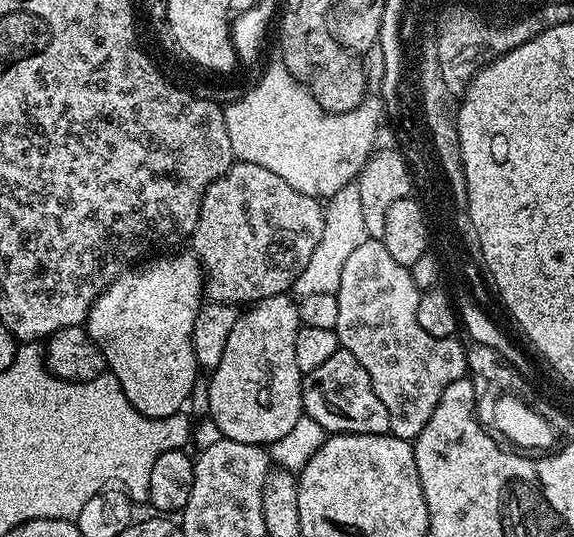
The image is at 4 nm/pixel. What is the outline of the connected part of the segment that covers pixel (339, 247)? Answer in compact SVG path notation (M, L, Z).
M358 183L342 186L333 196L327 197L324 204L324 229L318 246L314 246L314 254L310 254L310 262L306 262L306 270L298 274L292 283L291 291L297 297L306 294L330 294L338 290L342 282L342 266L346 266L346 258L369 239L366 221L362 218L362 198L358 194Z

